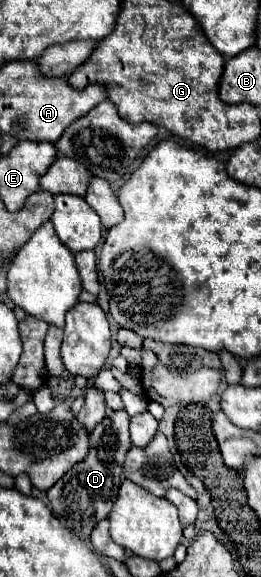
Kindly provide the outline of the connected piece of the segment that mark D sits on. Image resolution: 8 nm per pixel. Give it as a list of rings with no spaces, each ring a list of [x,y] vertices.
[[[115,410],[105,416],[89,434],[89,454],[77,466],[73,466],[53,488],[47,490],[53,514],[57,520],[81,540],[87,540],[97,522],[109,516],[113,502],[121,486],[121,466],[125,452],[131,448],[129,440],[129,416],[125,410]]]

